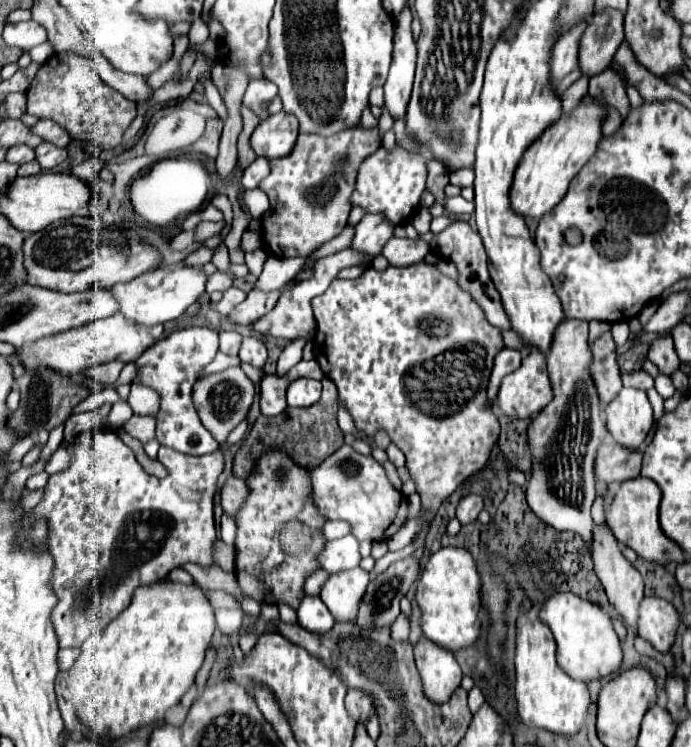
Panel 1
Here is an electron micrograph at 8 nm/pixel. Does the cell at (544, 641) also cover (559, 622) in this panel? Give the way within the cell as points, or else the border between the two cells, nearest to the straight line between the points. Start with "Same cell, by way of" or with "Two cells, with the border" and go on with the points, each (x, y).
Two cells, with the border (541, 605), (540, 618), (541, 621), (545, 622), (545, 625), (549, 626), (554, 635), (558, 664), (572, 678), (587, 683)

